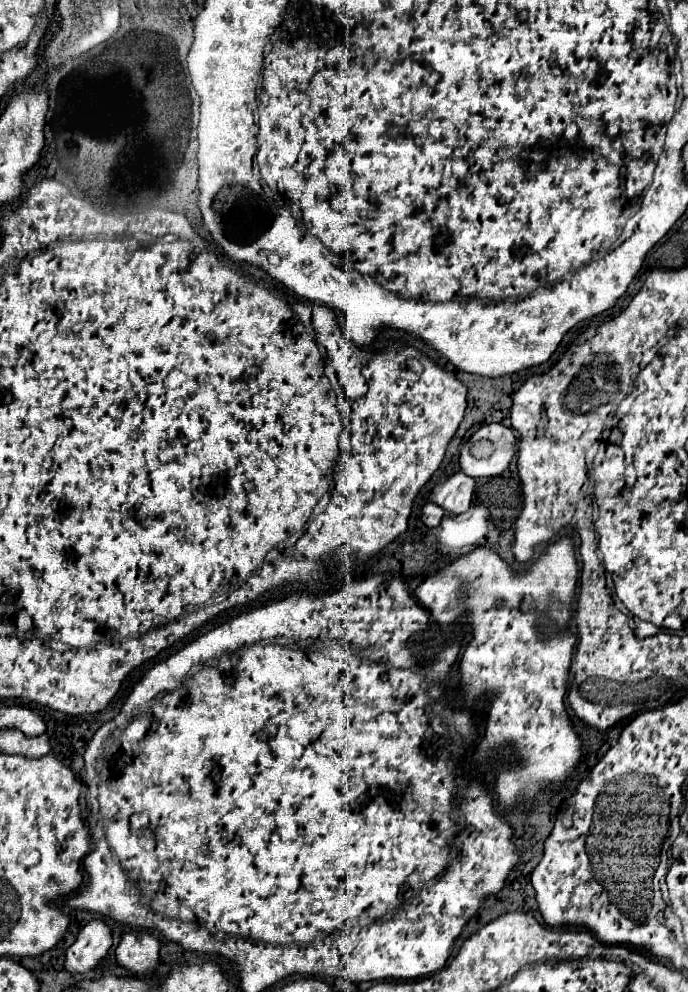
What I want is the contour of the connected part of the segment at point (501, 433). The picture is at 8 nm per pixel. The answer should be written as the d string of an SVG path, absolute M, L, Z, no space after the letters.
M487 424L479 428L461 448L461 472L471 478L489 478L501 474L517 452L515 442L513 430L503 424Z

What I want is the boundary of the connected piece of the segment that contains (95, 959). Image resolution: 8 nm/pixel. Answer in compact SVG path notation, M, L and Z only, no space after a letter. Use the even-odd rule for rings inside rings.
M93 920L79 932L77 940L69 946L63 968L69 974L85 974L99 966L99 962L107 956L111 944L113 940L109 926L101 920Z

